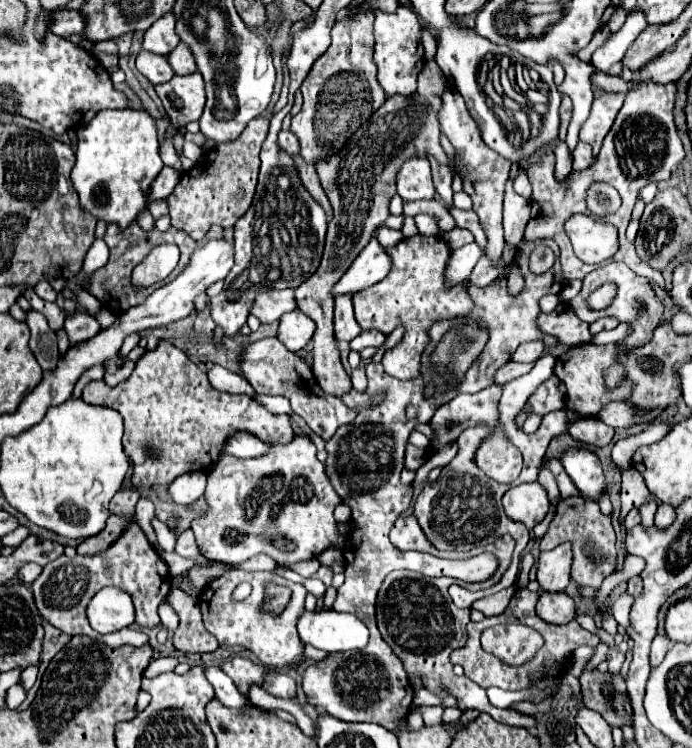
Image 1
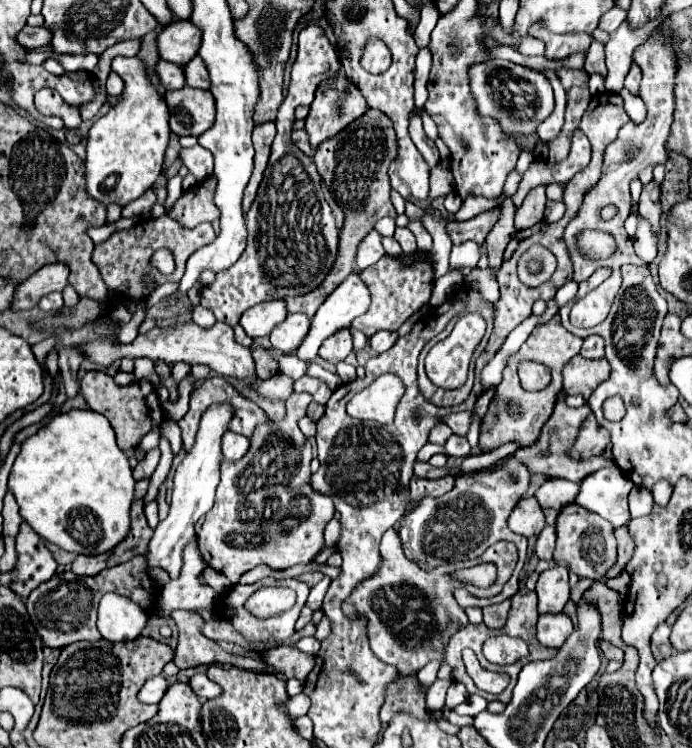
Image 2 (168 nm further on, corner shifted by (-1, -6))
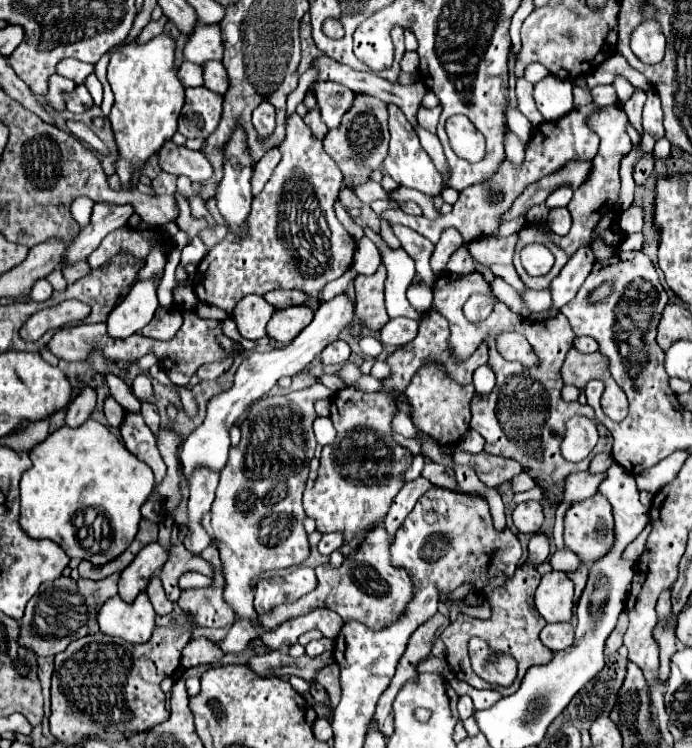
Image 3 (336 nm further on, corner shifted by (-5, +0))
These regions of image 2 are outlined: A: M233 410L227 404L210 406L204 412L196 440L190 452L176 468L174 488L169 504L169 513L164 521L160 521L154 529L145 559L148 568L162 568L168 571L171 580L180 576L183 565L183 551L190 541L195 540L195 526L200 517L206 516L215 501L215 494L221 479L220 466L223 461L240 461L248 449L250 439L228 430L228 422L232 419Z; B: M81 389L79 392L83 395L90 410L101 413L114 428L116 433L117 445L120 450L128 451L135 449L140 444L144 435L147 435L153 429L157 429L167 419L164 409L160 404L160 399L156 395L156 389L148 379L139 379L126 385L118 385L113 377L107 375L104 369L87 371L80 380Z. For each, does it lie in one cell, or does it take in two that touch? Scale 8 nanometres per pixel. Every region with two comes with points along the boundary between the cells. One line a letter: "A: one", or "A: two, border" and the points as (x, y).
A: two, border (227, 429), (220, 442), (223, 460)
B: one

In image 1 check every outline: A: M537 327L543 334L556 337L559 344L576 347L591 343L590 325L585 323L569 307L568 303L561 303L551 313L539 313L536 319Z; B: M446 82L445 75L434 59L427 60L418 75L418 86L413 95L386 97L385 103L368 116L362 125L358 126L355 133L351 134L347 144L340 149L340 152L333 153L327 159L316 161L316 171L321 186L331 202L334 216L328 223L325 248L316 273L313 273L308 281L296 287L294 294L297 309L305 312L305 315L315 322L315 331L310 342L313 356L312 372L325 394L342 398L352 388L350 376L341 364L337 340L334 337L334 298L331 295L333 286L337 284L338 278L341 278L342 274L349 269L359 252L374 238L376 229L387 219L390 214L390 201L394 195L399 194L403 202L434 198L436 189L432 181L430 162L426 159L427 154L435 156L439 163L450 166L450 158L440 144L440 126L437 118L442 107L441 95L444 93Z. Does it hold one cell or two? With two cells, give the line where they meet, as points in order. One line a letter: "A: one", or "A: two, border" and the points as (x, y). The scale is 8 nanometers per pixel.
A: one
B: two, border (425, 156), (416, 153), (403, 162), (396, 171), (396, 193)

